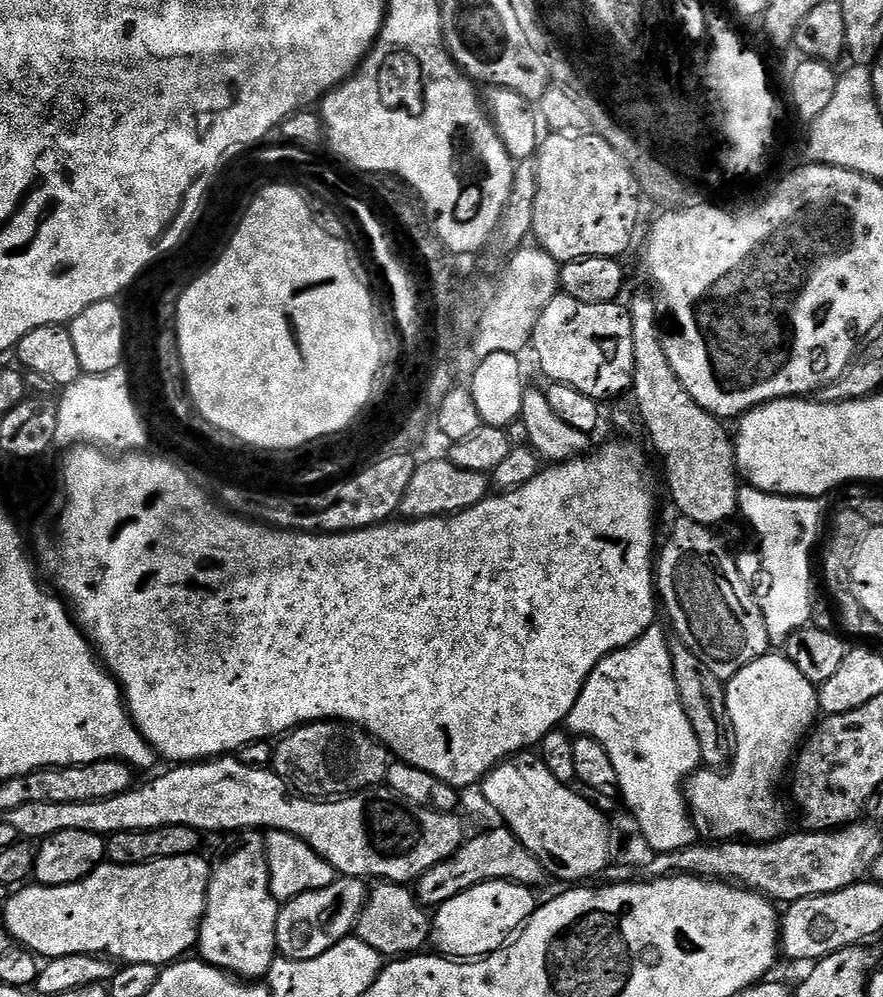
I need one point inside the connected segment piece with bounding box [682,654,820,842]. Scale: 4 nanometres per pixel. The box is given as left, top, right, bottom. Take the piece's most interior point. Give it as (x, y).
(772, 707)

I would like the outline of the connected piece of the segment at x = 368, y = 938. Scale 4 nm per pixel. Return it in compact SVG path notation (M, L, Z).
M382 880L367 889L367 900L364 901L364 908L355 926L355 939L378 950L381 957L403 958L423 953L427 949L424 947L429 947L431 935L432 921L429 913L416 899L416 893L409 885Z

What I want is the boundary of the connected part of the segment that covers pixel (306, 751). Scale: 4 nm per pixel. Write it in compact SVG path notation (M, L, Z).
M318 720L314 724L301 724L287 733L275 745L270 767L293 792L328 802L383 785L389 763L388 749L364 729L343 722Z

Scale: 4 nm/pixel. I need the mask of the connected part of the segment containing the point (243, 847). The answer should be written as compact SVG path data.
M259 831L245 832L217 864L211 865L208 901L200 923L198 956L206 964L240 978L267 977L278 951L275 928L281 905L272 896L266 840Z

